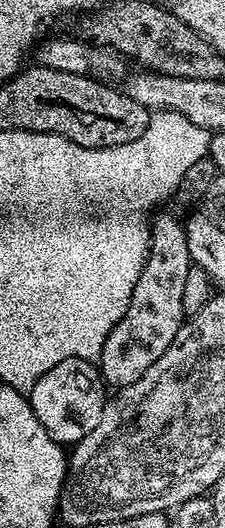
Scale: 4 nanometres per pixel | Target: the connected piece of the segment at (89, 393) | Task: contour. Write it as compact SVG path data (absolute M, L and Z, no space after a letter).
M67 359L58 361L50 373L42 373L38 381L34 381L31 391L27 392L29 403L42 425L61 445L75 445L86 437L102 421L106 402L106 384L100 368L91 359Z

